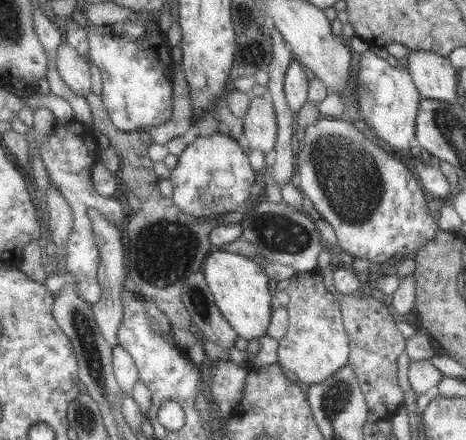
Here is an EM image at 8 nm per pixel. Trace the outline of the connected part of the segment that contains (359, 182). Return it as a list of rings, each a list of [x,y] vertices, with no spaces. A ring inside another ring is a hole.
[[[318,114],[316,121],[311,125],[304,127],[304,136],[302,137],[300,152],[297,153],[297,168],[299,175],[299,183],[297,189],[300,191],[302,197],[309,199],[313,208],[319,214],[319,217],[331,225],[336,237],[336,249],[340,252],[350,255],[352,258],[359,257],[360,259],[367,259],[369,263],[382,263],[383,261],[390,262],[393,255],[402,254],[404,257],[411,256],[418,248],[422,247],[426,241],[432,239],[434,234],[439,230],[437,222],[432,218],[430,210],[426,207],[424,193],[422,193],[421,185],[415,177],[414,173],[404,163],[400,163],[398,154],[388,154],[386,149],[378,145],[374,138],[368,140],[362,132],[354,129],[354,125],[350,125],[348,121],[340,121],[334,116],[324,116]]]

